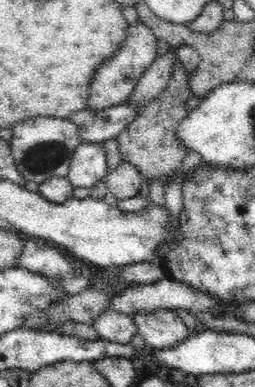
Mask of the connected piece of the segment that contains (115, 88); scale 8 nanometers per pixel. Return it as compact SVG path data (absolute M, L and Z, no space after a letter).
M127 23L124 43L107 60L104 60L92 76L86 102L86 109L103 110L124 104L128 96L134 91L138 80L158 57L156 54L157 37L150 26L138 23Z

